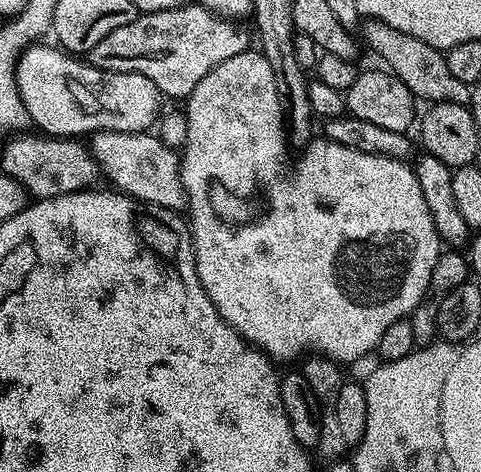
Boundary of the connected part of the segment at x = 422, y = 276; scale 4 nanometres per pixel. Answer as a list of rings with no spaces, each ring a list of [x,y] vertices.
[[[257,49],[227,57],[227,61],[215,65],[215,69],[211,69],[211,73],[207,73],[207,77],[203,77],[203,81],[199,81],[199,85],[195,85],[195,89],[188,95],[183,112],[187,120],[187,138],[179,156],[182,187],[190,215],[187,223],[193,237],[199,281],[207,297],[211,297],[211,305],[215,305],[219,317],[223,317],[227,325],[231,325],[231,329],[238,331],[244,339],[264,351],[274,361],[300,360],[306,353],[316,353],[324,355],[326,359],[336,359],[342,365],[350,365],[349,363],[363,358],[364,355],[372,356],[387,325],[395,325],[395,321],[408,319],[419,301],[429,292],[431,269],[435,269],[435,261],[443,250],[442,241],[431,221],[431,213],[427,213],[427,201],[423,201],[423,189],[419,189],[419,181],[412,166],[403,159],[359,153],[338,143],[329,143],[329,151],[302,150],[301,160],[294,167],[289,167],[289,155],[285,152],[287,115],[283,110],[281,95],[277,91],[275,73],[271,73],[267,57]]]

